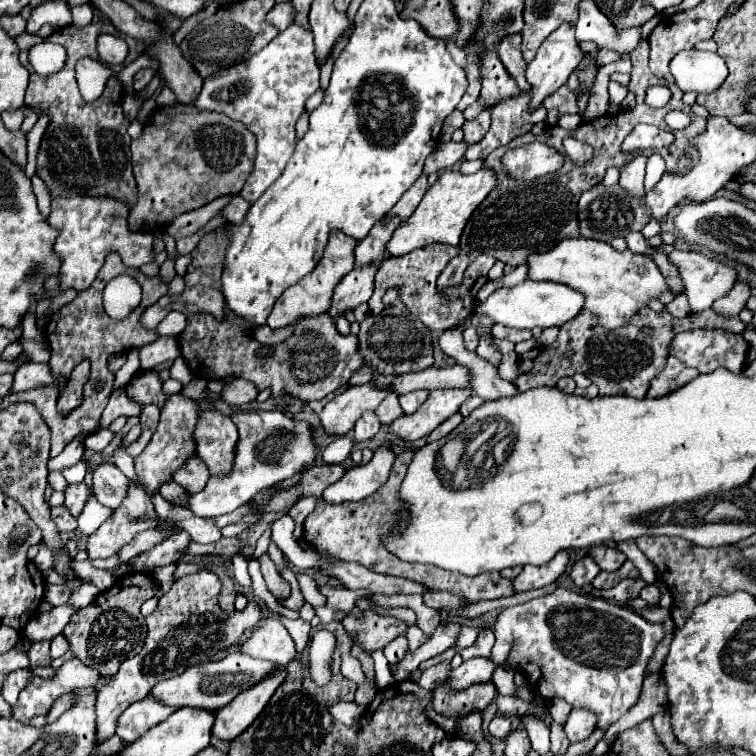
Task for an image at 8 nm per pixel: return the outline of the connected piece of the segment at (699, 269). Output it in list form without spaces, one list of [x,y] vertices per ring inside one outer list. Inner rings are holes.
[[[676,249],[668,257],[682,275],[692,313],[710,307],[718,297],[726,295],[732,289],[738,275],[736,269],[698,251]]]

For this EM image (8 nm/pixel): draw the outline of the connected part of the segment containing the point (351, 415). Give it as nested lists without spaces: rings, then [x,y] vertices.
[[[370,383],[360,387],[350,387],[344,393],[336,395],[322,409],[322,413],[318,415],[320,425],[328,435],[346,435],[354,429],[358,417],[362,417],[362,413],[368,409],[376,409],[386,395],[390,393]]]

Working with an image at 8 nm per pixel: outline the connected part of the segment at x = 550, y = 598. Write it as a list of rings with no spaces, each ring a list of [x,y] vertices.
[[[562,587],[544,597],[504,609],[496,619],[494,633],[496,645],[492,649],[492,661],[496,665],[508,665],[516,671],[524,671],[530,679],[532,691],[544,701],[562,697],[572,707],[590,709],[596,713],[598,727],[602,729],[608,729],[638,701],[648,659],[664,637],[662,625],[644,621],[628,607],[620,607],[604,599],[594,599],[590,595],[578,595]]]

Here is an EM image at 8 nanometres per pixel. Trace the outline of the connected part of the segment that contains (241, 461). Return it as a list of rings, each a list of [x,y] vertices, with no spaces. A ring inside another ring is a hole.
[[[236,411],[230,417],[240,433],[238,453],[232,473],[210,477],[200,493],[190,495],[188,509],[196,517],[218,517],[232,513],[240,505],[248,503],[258,491],[276,485],[282,479],[304,471],[316,457],[316,447],[312,443],[312,431],[306,421],[296,421],[286,417],[282,411]]]

